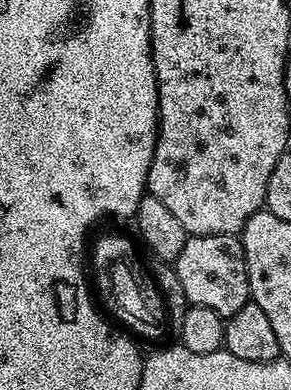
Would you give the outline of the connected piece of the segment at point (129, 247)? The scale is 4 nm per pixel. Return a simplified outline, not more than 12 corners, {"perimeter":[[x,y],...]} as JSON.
{"perimeter":[[118,233],[92,245],[97,300],[131,334],[168,329],[161,291]]}

